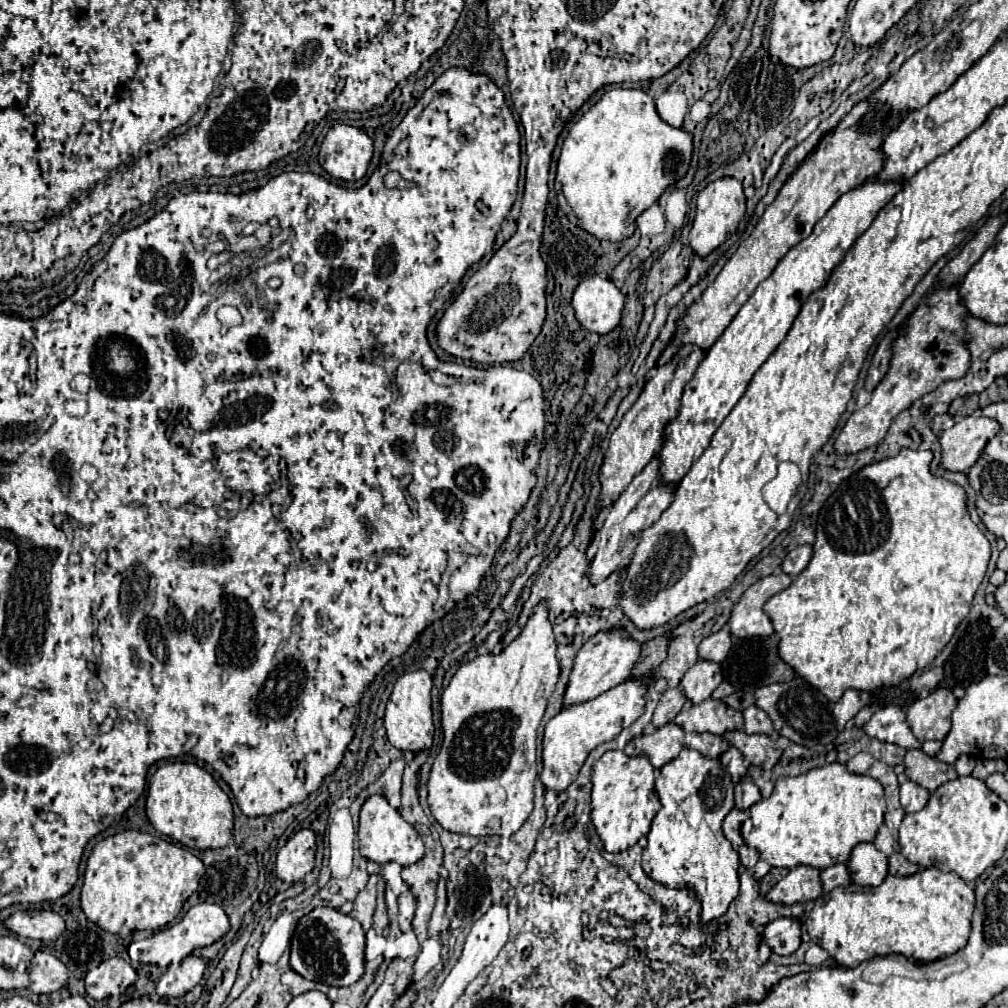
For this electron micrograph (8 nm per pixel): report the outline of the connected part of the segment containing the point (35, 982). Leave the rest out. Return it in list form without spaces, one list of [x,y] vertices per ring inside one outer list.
[[[36,952],[30,968],[30,990],[34,994],[50,994],[60,990],[68,980],[68,968],[48,952]]]

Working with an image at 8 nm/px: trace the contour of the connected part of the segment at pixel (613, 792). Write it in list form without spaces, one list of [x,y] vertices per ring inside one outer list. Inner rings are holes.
[[[620,750],[606,752],[592,768],[590,818],[606,852],[624,852],[650,832],[650,824],[660,810],[654,788],[654,768],[646,756],[630,758]]]

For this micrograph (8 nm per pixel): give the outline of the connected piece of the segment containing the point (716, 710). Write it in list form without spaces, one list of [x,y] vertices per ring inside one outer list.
[[[704,700],[698,706],[684,708],[674,720],[684,732],[724,734],[728,730],[742,730],[744,718],[740,710],[728,708],[722,700]]]

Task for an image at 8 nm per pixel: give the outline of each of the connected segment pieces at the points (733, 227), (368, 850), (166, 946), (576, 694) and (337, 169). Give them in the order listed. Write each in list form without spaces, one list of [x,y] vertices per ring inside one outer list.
[[[718,178],[716,182],[708,184],[696,198],[696,216],[690,230],[690,248],[696,256],[704,258],[712,250],[716,250],[730,234],[738,230],[740,220],[746,214],[746,198],[742,192],[742,184],[734,178]]]
[[[382,794],[370,796],[362,810],[360,810],[360,824],[358,824],[358,844],[360,854],[372,862],[384,864],[384,862],[398,862],[400,866],[412,866],[424,856],[424,844],[418,832],[400,816],[398,810],[394,810]]]
[[[202,902],[196,904],[196,906],[192,906],[186,912],[184,920],[178,922],[176,926],[158,930],[158,932],[154,932],[152,936],[148,936],[144,940],[132,942],[130,954],[138,962],[158,964],[160,968],[166,968],[172,962],[182,962],[196,948],[204,948],[204,946],[210,946],[210,944],[218,942],[228,930],[230,930],[230,922],[228,922],[228,916],[226,916],[226,912],[222,910],[222,907],[216,903]]]
[[[612,628],[606,632],[594,634],[590,640],[586,640],[586,644],[580,648],[580,652],[574,658],[574,668],[564,694],[564,704],[580,704],[580,702],[592,700],[598,694],[624,682],[630,676],[640,656],[640,650],[642,650],[642,644],[636,642],[624,628]]]
[[[336,124],[320,144],[320,164],[340,180],[360,180],[372,160],[372,138],[354,126]]]

